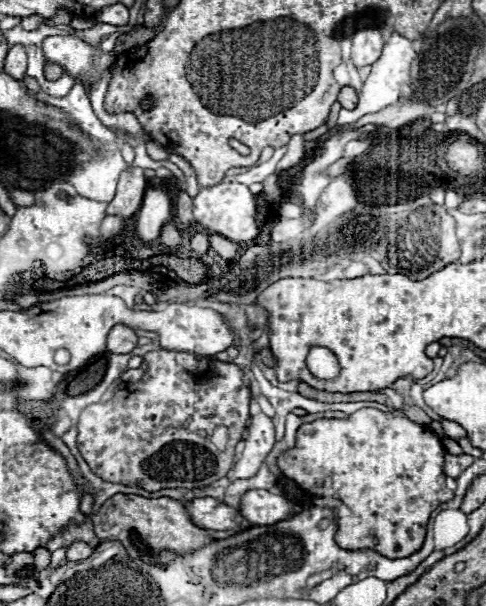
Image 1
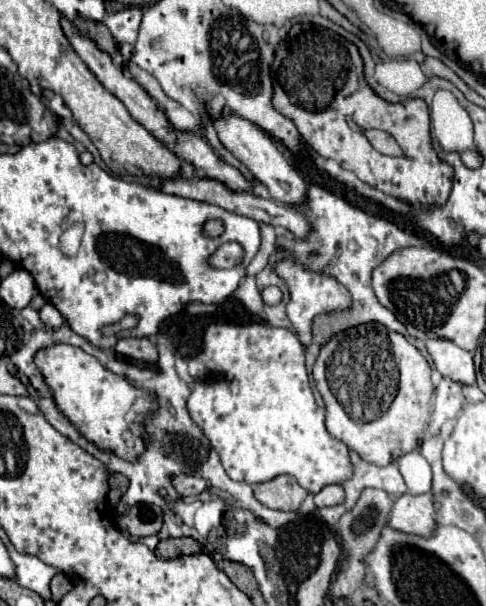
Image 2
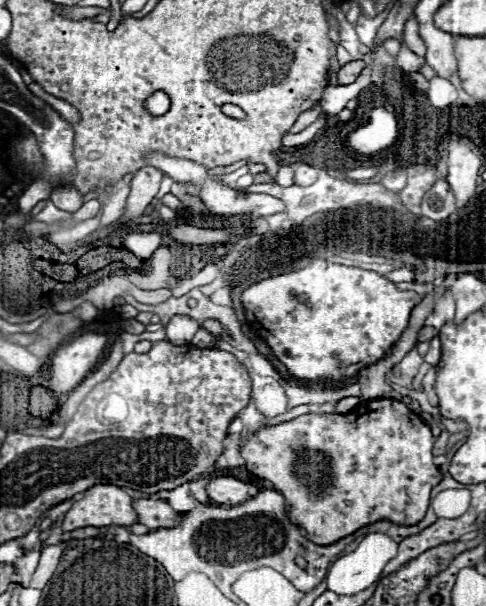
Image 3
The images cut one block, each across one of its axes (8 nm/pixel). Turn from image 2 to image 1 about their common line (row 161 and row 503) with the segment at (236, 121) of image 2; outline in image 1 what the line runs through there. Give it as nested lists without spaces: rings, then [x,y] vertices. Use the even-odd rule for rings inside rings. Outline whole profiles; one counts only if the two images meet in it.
[[[248,490],[240,498],[240,514],[254,526],[270,526],[286,520],[292,508],[284,496],[268,490]]]

